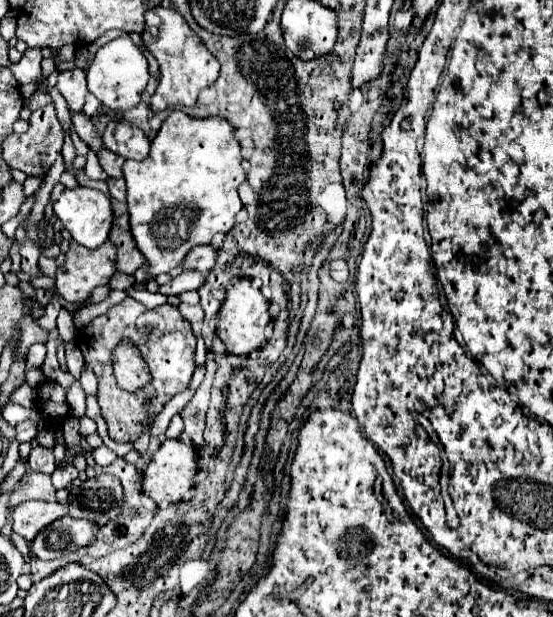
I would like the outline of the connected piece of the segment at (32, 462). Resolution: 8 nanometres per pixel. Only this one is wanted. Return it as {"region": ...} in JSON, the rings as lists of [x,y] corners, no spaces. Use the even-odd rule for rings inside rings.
{"region":[[[43,446],[31,448],[27,466],[29,466],[29,470],[33,470],[33,472],[53,474],[53,452],[51,452],[49,448],[43,448]]]}

